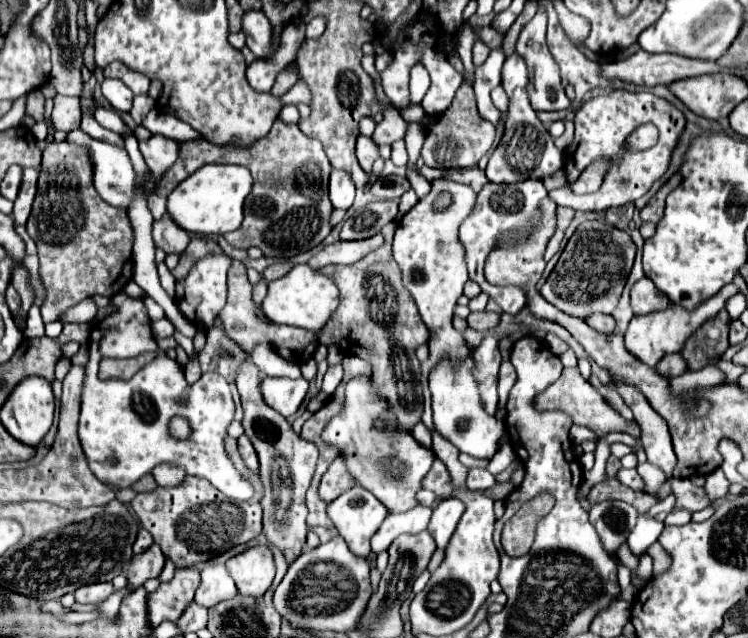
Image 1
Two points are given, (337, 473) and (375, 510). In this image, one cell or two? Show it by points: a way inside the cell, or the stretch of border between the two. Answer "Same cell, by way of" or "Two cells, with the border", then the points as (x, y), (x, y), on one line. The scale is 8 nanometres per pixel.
Two cells, with the border (328, 504), (331, 503), (331, 501), (337, 499), (339, 495), (345, 493), (345, 491), (348, 491), (350, 488), (356, 487), (358, 484)

